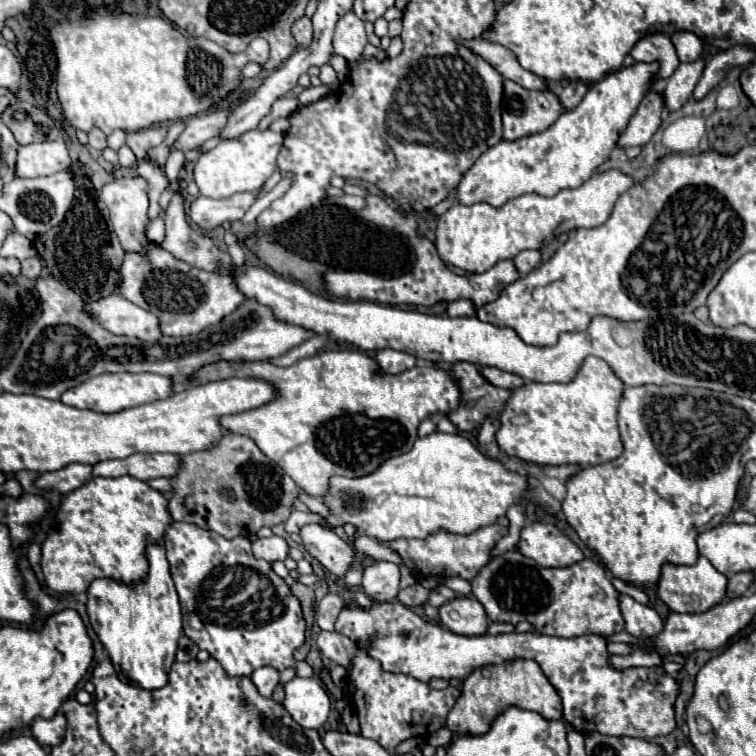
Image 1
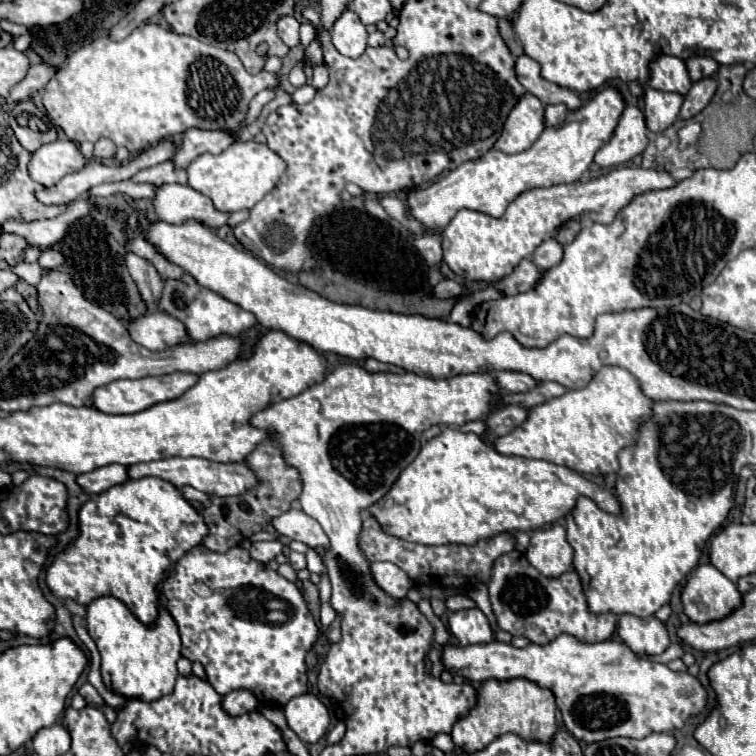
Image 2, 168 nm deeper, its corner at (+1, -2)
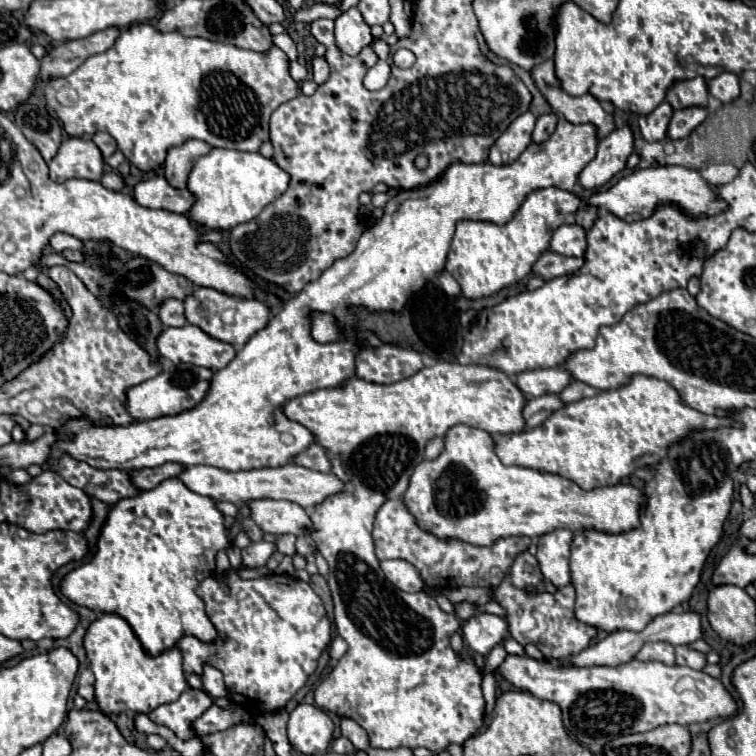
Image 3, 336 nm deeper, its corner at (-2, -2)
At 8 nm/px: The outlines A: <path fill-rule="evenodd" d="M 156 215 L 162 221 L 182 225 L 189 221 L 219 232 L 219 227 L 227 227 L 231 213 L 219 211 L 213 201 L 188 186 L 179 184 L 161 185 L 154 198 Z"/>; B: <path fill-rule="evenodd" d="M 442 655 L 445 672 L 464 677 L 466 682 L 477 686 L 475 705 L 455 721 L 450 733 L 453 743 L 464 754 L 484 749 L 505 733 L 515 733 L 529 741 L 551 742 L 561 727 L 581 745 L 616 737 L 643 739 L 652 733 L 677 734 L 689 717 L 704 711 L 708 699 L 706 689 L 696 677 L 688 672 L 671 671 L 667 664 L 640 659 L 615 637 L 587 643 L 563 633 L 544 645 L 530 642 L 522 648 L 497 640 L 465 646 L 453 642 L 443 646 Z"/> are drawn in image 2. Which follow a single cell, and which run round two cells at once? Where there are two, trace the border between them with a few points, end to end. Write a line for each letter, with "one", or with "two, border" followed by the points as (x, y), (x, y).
A: one
B: two, border (476, 685), (486, 678), (523, 677), (533, 680), (546, 687), (554, 696), (563, 726)

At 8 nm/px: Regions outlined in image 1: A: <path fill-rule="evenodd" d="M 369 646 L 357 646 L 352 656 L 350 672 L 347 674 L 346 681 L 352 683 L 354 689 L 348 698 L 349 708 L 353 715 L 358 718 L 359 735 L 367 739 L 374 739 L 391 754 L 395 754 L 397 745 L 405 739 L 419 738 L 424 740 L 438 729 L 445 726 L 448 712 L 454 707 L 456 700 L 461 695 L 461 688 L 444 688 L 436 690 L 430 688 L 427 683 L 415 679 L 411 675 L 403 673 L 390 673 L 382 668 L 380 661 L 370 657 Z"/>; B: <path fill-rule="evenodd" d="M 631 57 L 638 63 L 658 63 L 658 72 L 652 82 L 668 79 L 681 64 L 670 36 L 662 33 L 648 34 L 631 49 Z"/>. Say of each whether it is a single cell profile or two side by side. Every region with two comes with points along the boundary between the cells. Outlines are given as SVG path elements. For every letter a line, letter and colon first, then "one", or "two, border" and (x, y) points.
A: one
B: one

